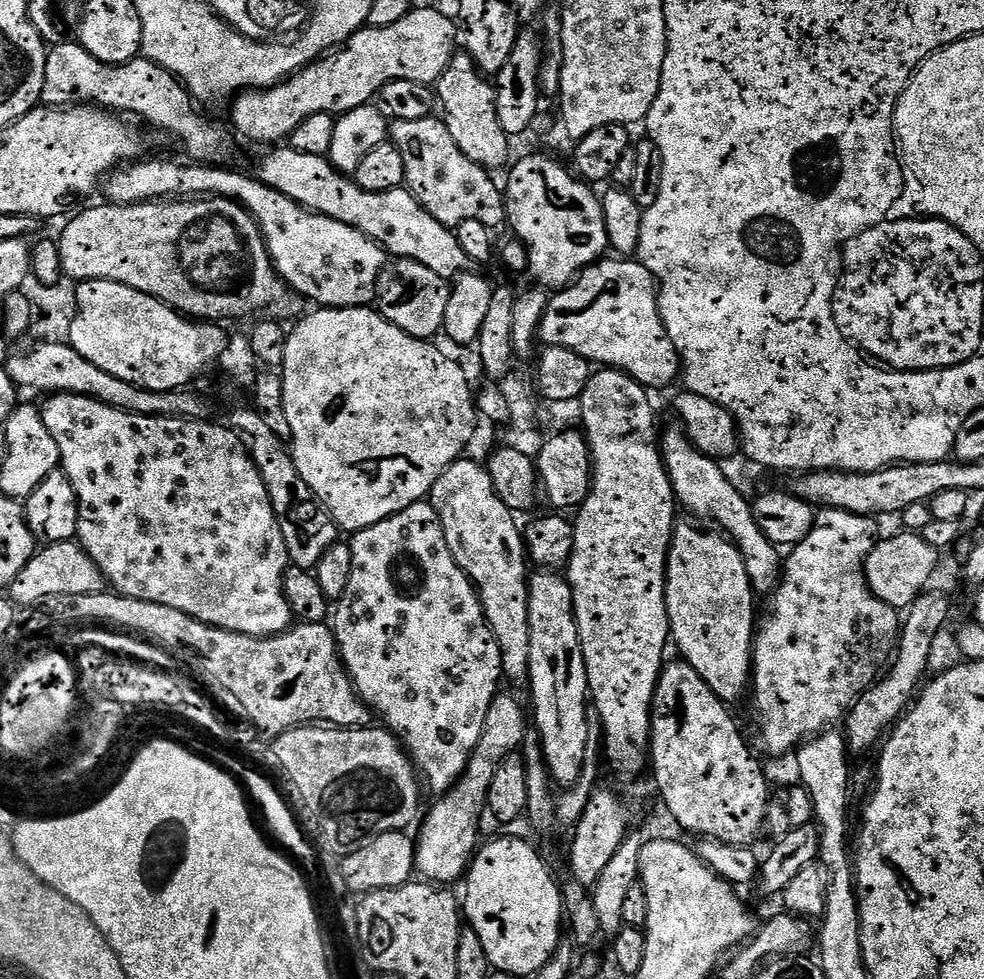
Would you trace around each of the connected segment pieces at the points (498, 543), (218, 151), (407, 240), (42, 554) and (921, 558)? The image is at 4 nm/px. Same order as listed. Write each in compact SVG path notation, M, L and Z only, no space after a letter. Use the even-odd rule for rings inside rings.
M461 458L454 461L440 475L438 482L434 482L432 487L430 503L442 522L442 530L446 534L446 546L450 546L450 554L454 554L458 566L466 573L480 596L480 605L484 607L484 617L502 654L503 679L527 689L529 687L528 663L530 662L530 614L528 613L530 564L526 559L522 528L516 525L517 517L502 502L502 498L494 494L494 482L490 482L487 467L483 463L475 464L468 459Z
M79 42L53 44L48 48L46 78L42 82L40 99L53 108L95 106L129 117L137 116L150 127L168 132L169 138L182 151L188 152L187 159L192 162L207 162L216 166L228 162L236 152L232 145L233 133L216 120L200 117L196 109L199 107L194 103L191 92L180 83L179 78L143 58L125 64L107 64L94 58L94 54L90 54Z
M276 146L265 152L268 153L254 169L257 180L312 212L354 226L354 230L378 242L389 257L422 262L422 266L430 266L434 274L449 282L473 267L472 260L466 258L466 250L458 246L455 231L426 214L422 202L418 202L407 187L385 192L362 190L351 175L339 172L327 156L302 154L302 150L294 150L291 146Z
M67 540L57 544L44 544L33 556L18 578L8 587L7 595L13 604L21 609L34 607L44 598L55 595L94 595L105 591L104 575L96 568L95 562L86 554L86 550L76 540Z
M900 530L897 536L889 540L877 539L864 563L866 588L876 595L873 597L879 603L888 604L897 610L906 610L927 589L924 587L931 582L940 556L938 549L930 546L930 542L923 540L918 532Z

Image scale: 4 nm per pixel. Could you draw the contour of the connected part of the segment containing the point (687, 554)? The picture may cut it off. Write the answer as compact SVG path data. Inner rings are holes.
M677 523L668 547L664 601L670 640L684 655L681 656L683 663L694 666L702 682L706 682L720 700L733 702L743 696L745 699L750 688L752 646L758 627L758 596L735 544L719 530L707 532L704 529L707 527L692 524Z

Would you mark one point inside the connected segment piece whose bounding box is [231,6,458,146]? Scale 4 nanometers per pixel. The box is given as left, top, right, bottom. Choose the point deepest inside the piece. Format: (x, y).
(419, 46)

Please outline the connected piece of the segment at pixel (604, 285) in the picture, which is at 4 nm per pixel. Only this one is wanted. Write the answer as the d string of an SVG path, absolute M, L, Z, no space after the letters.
M609 258L584 269L571 284L559 289L549 299L546 314L540 323L539 339L545 345L557 344L582 354L596 366L608 370L624 372L633 376L645 389L664 388L667 384L677 383L681 375L680 356L676 353L674 342L668 337L666 326L660 317L658 285L650 270L636 258Z

